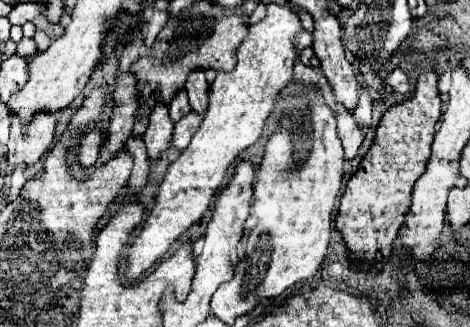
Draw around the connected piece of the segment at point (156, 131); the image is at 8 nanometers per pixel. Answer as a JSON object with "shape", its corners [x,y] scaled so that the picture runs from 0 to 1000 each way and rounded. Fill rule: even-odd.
{"shape":[[[332,309],[328,333],[319,346],[319,382],[306,407],[306,437],[315,450],[319,486],[336,486],[353,462],[353,450],[362,443],[366,394],[370,394],[370,370],[362,364],[357,327],[349,315]]]}

